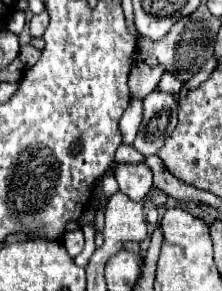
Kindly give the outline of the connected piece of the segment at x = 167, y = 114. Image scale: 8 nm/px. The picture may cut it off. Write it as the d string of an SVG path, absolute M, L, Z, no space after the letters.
M158 88L148 94L144 98L144 120L134 140L134 148L144 156L156 154L168 138L170 130L174 130L176 114L178 104L172 94L162 92Z

